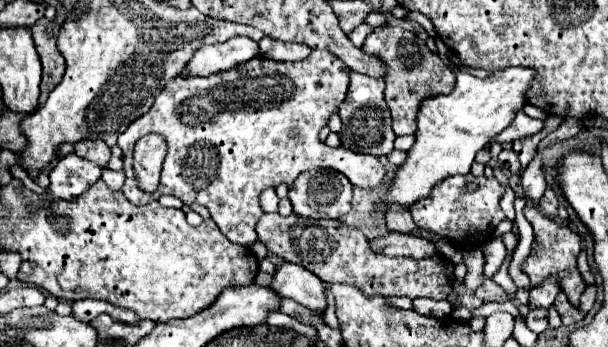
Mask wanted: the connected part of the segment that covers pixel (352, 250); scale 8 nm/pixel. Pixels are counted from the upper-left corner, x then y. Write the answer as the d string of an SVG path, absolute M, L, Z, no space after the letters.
M264 214L256 224L258 240L272 252L274 256L282 258L284 262L294 262L312 274L316 274L322 282L348 282L356 284L364 294L382 294L386 298L392 296L408 296L408 298L432 298L432 300L446 300L446 296L452 292L454 284L454 264L446 256L430 256L424 260L416 258L388 258L384 254L378 254L370 248L366 236L360 228L348 226L340 220L308 220L296 214L280 216L280 214Z

